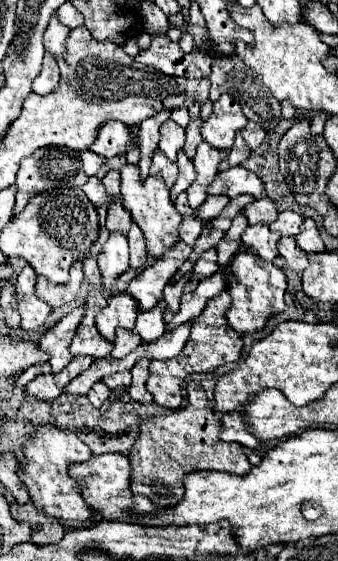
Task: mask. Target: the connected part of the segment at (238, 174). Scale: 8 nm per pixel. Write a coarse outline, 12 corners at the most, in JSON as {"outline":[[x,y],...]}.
{"outline":[[233,166],[207,186],[209,196],[263,198],[257,174]]}

